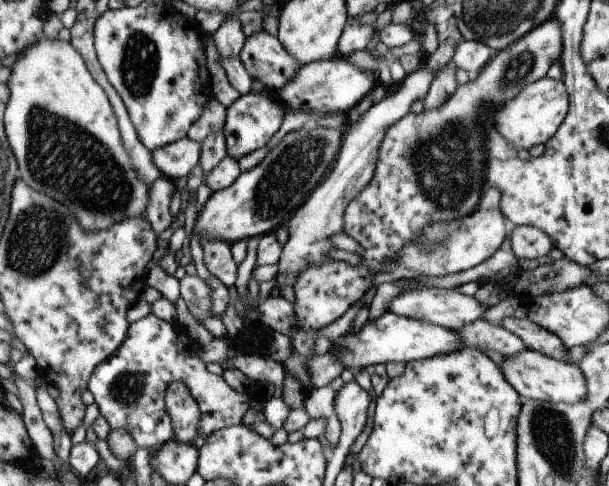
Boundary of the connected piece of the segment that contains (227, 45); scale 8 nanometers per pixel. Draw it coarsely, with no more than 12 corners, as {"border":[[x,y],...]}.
{"border":[[236,16],[209,35],[220,58],[239,57],[245,43]]}

